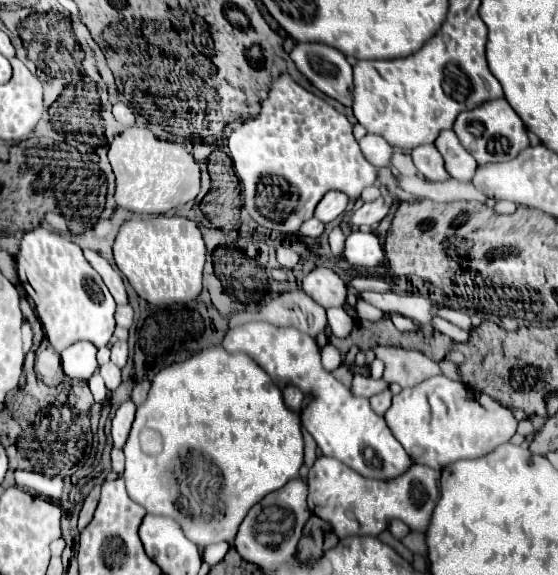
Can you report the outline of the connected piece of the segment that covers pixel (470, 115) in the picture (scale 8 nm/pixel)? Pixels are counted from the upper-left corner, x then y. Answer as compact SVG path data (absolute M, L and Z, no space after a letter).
M493 99L471 111L459 113L459 117L455 119L453 131L457 133L461 145L475 157L479 165L493 163L493 161L511 161L519 155L519 151L529 147L523 121L505 99Z

